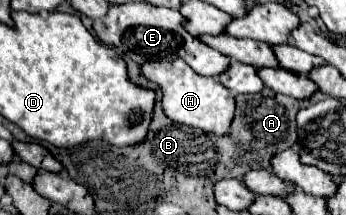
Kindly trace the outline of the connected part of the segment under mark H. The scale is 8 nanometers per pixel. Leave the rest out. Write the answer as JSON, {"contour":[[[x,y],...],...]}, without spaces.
{"contour":[[[149,62],[141,68],[141,74],[163,90],[163,110],[173,122],[181,122],[193,128],[199,128],[209,134],[229,134],[231,122],[235,118],[235,98],[233,94],[217,80],[217,78],[205,78],[191,70],[185,62]]]}

